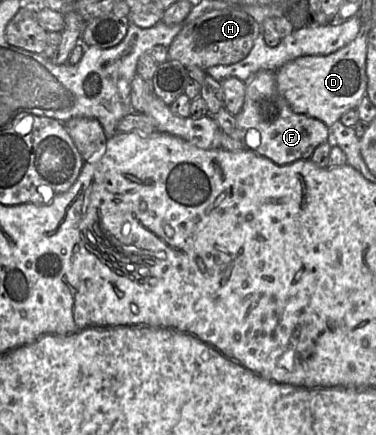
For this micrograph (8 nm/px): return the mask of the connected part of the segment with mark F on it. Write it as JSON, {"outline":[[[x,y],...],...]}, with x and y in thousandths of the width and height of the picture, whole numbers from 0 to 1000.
{"outline":[[[686,163],[649,191],[652,230],[644,251],[622,269],[652,343],[739,379],[758,379],[822,366],[846,333],[878,322],[878,294],[862,280],[777,253],[737,205],[731,163]]]}

